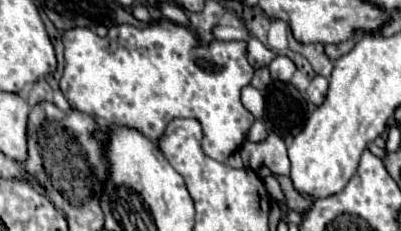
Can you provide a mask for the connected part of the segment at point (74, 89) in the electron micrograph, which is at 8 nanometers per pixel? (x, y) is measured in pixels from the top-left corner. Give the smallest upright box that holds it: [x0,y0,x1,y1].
[61,20,255,162]

